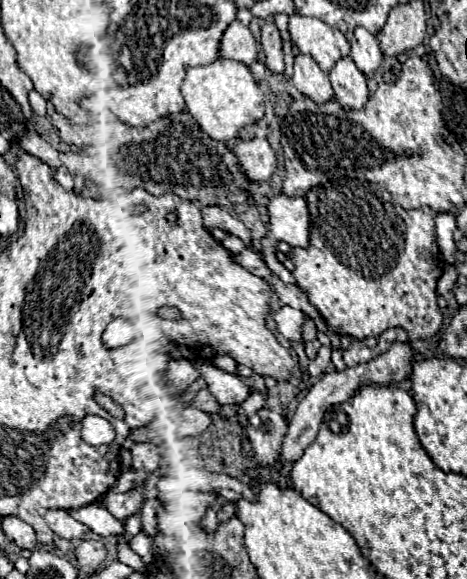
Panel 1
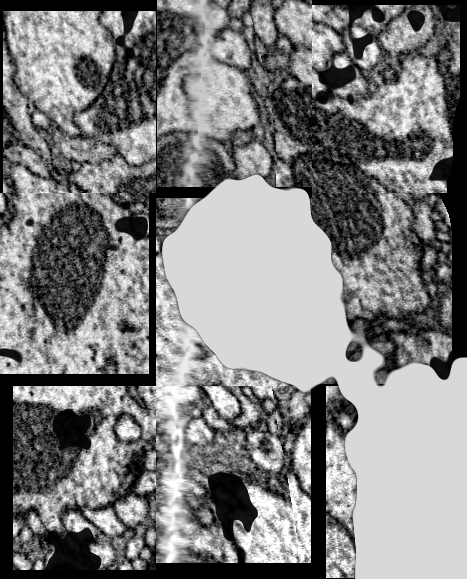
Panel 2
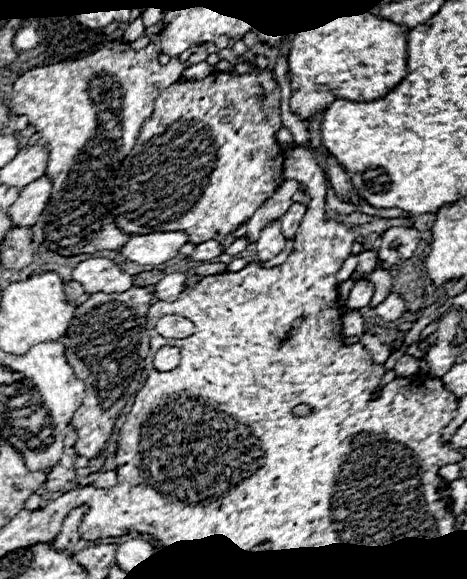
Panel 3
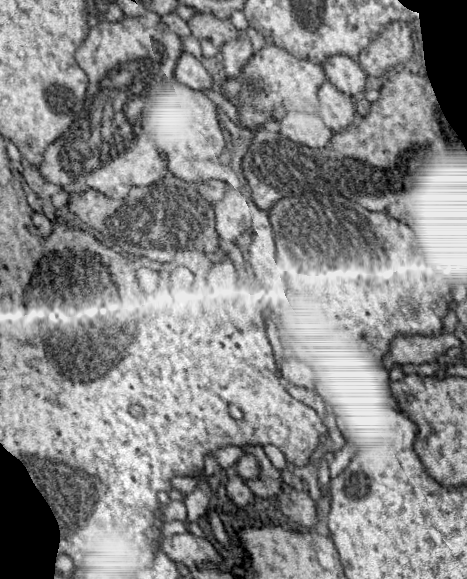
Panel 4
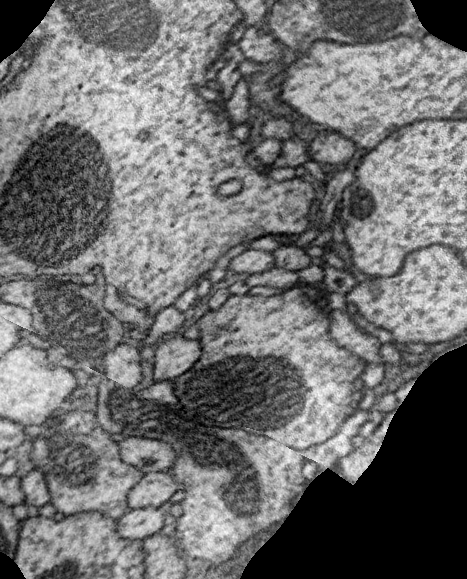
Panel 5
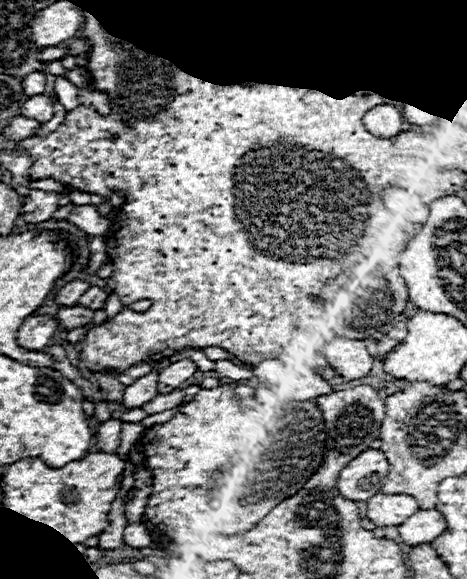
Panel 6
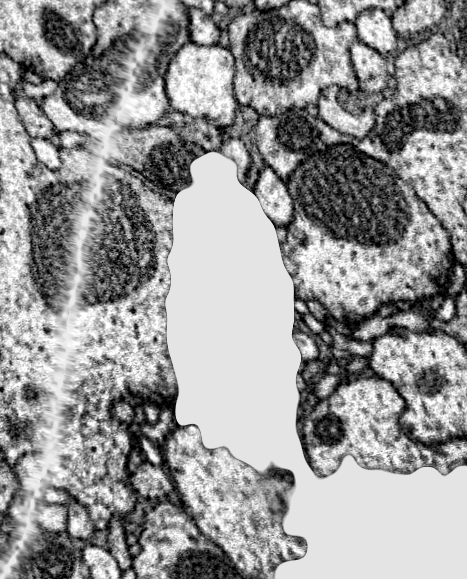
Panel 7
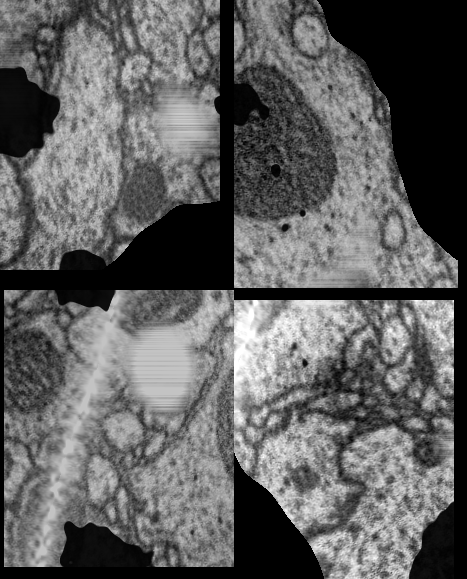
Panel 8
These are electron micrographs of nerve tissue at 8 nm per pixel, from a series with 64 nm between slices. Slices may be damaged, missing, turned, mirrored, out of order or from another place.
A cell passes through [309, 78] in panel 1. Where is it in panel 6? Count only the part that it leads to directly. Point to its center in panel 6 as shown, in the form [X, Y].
[363, 477]

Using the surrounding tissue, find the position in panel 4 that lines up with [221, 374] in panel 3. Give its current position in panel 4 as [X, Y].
[158, 329]

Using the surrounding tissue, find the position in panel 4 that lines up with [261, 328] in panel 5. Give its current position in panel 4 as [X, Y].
[331, 296]

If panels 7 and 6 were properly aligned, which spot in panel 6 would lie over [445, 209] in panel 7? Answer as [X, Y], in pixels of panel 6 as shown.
[232, 539]

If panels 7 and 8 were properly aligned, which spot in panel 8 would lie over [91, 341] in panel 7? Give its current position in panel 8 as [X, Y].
[336, 235]

